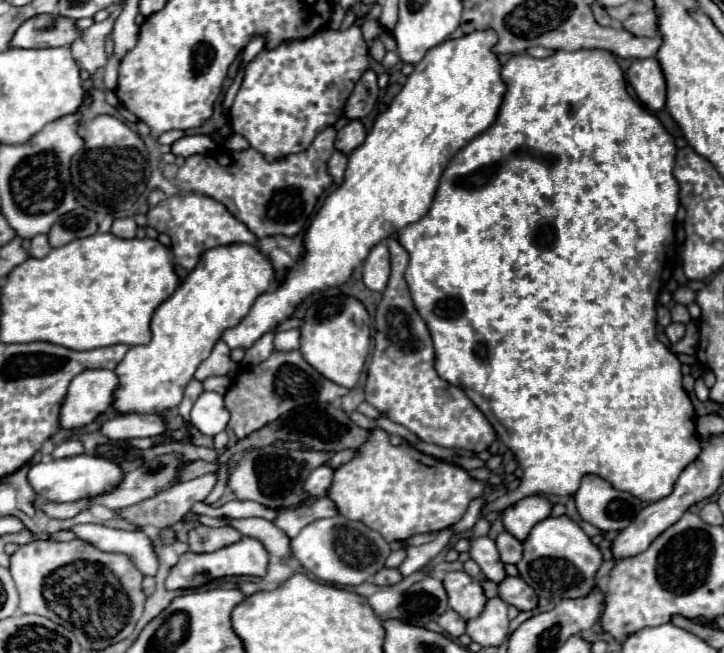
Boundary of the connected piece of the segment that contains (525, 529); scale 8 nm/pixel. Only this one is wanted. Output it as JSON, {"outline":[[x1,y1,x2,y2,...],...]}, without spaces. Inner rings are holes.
{"outline":[[526,496,526,498,518,500,516,504,512,504,510,508,504,510,504,528,514,538,524,542,524,538,528,538,532,526,536,522,542,522,544,518,548,518,550,512,552,512,552,504,548,498]]}

